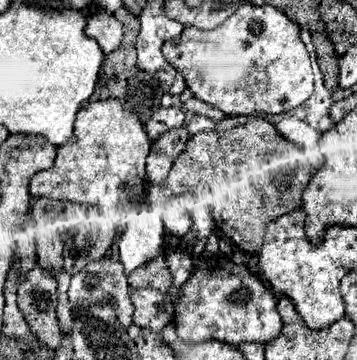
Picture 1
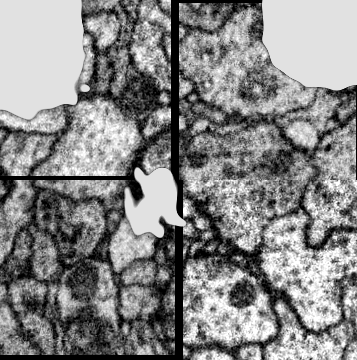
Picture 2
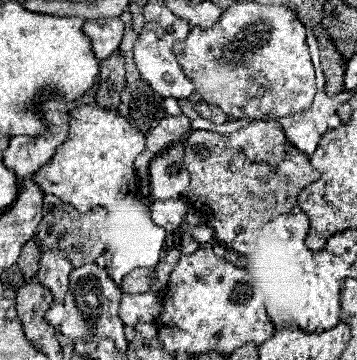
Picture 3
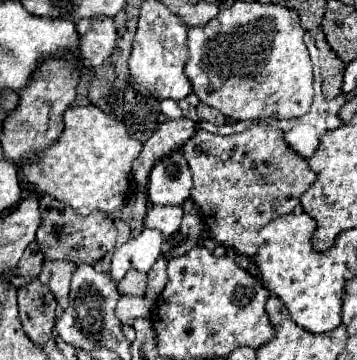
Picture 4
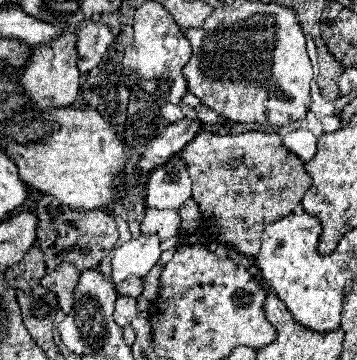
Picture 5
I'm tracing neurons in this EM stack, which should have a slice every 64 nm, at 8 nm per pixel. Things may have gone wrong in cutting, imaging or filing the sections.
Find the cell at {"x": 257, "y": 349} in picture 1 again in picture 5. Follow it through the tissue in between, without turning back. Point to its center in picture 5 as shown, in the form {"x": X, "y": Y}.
{"x": 244, "y": 359}

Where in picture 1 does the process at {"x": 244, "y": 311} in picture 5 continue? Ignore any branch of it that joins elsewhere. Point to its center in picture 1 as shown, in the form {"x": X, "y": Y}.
{"x": 222, "y": 301}

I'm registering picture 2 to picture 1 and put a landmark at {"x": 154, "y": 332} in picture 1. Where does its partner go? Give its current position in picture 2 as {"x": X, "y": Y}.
{"x": 144, "y": 328}

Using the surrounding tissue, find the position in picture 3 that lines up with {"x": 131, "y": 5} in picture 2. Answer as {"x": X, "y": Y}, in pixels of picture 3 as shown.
{"x": 139, "y": 9}

